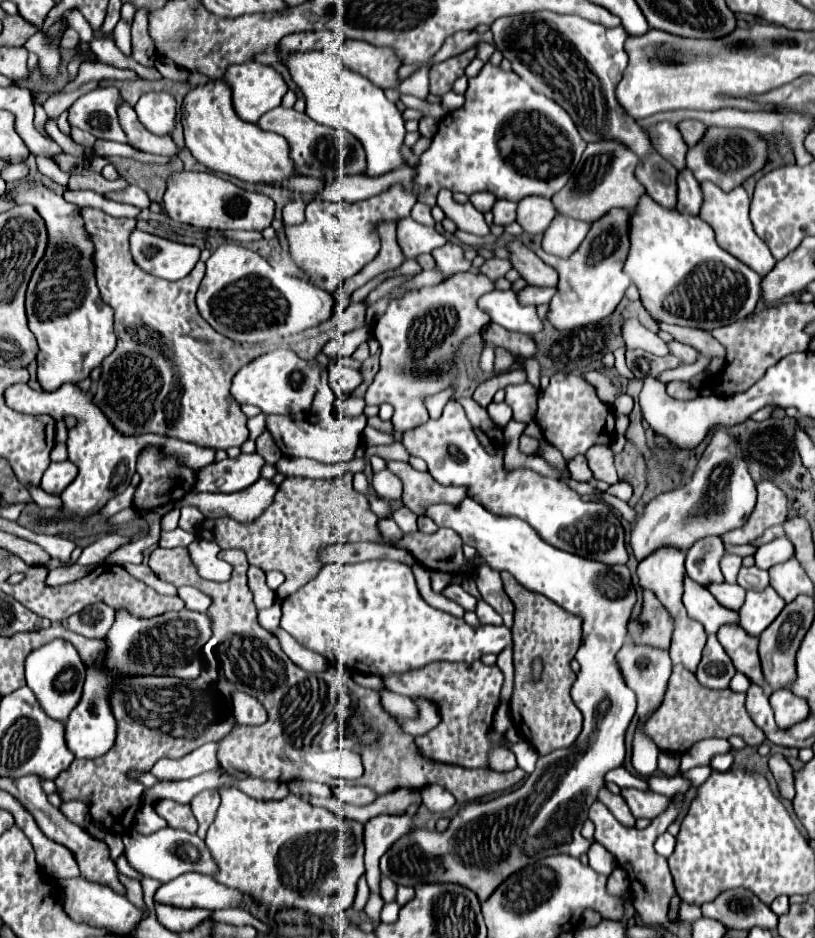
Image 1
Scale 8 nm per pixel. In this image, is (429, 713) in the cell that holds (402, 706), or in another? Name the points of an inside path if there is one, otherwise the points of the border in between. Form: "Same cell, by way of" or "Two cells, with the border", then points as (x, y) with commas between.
Two cells, with the border (399, 720), (412, 720), (419, 717), (419, 709), (418, 706), (414, 703), (413, 697)

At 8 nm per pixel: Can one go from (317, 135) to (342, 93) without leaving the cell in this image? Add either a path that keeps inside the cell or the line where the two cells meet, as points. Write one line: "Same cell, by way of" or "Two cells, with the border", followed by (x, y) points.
Two cells, with the border (305, 112), (311, 120), (325, 126), (331, 126), (331, 128), (346, 130), (355, 136), (357, 140), (361, 141), (366, 152), (366, 175)

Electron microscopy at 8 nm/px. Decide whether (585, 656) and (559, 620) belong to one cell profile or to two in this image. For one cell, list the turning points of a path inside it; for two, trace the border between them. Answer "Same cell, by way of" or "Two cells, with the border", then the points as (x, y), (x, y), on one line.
Two cells, with the border (532, 592), (546, 596), (549, 600), (563, 608), (565, 612), (570, 612), (573, 616), (578, 616), (581, 619), (581, 645), (574, 658)

